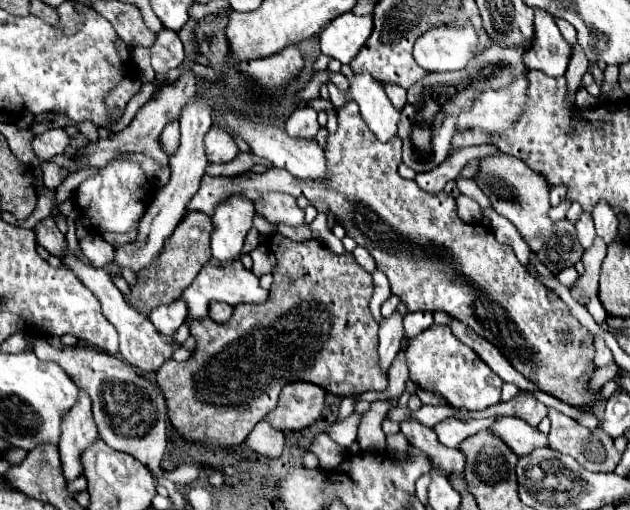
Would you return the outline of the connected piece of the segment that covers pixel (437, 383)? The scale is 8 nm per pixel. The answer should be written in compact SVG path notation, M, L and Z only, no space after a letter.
M430 326L430 330L420 332L412 344L406 348L410 380L430 392L442 394L452 406L468 410L486 410L492 404L500 402L502 378L494 374L478 354L462 344L448 326Z

